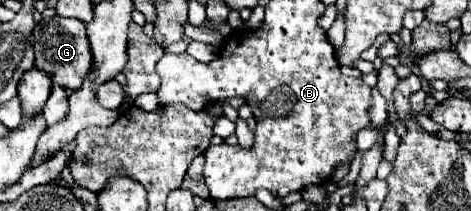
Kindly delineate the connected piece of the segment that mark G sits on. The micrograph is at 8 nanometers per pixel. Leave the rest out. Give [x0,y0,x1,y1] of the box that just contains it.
[35,16,93,92]

